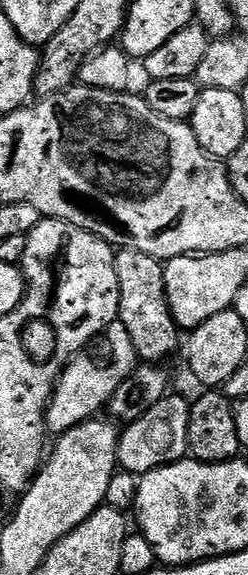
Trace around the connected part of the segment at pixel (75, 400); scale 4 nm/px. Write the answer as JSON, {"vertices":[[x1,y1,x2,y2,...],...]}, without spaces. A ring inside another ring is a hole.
{"vertices":[[118,323,111,325,106,331,108,345,112,348,112,362,109,365,99,365,96,361,91,361,88,355,77,355,64,366,64,374,56,383,56,389,52,392,52,402,48,405,46,414,46,425,49,430,53,429,53,434,65,433,67,429,72,429,83,421,95,418,99,409,103,410,107,406,109,399,116,393,116,388,122,384,134,368,134,354,130,343,130,334,126,327]]}

